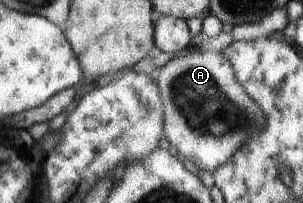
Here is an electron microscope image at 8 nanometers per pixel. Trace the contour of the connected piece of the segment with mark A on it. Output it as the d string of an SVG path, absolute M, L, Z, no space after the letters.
M188 50L161 66L159 72L156 82L164 107L165 137L171 145L171 151L193 170L203 169L213 173L245 140L266 127L265 112L244 92L233 66L222 53Z

